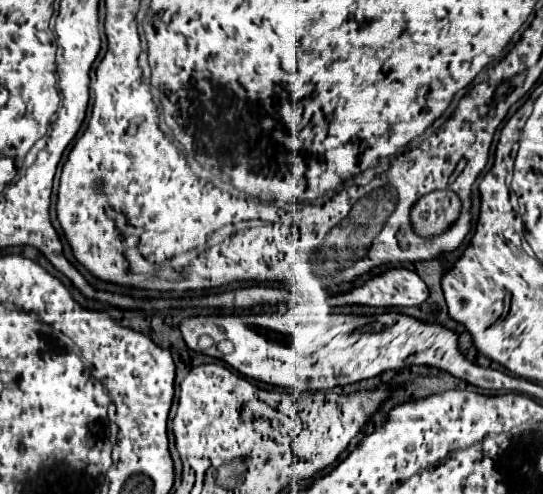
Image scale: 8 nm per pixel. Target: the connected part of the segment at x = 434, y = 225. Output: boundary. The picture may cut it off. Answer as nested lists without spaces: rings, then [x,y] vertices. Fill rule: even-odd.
[[[433,191],[417,201],[411,211],[411,221],[417,235],[435,237],[457,219],[459,209],[459,197],[453,191]]]

